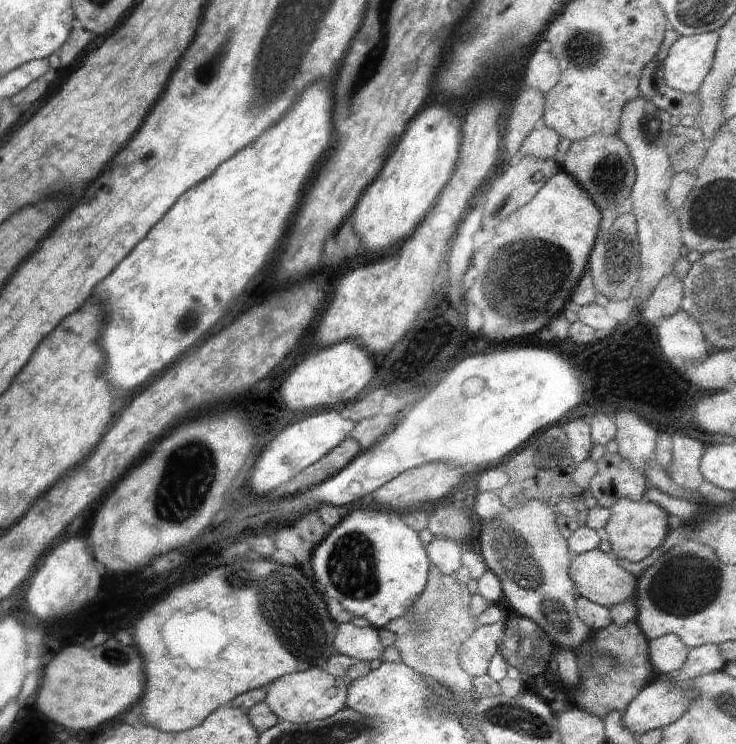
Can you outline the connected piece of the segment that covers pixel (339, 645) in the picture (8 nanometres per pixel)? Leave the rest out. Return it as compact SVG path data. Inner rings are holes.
M351 622L337 624L336 636L332 648L336 652L357 660L374 660L380 658L383 644L380 644L379 631L376 627L358 627Z

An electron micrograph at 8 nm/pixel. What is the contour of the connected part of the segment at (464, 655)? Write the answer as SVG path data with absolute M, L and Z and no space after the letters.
M504 624L478 625L459 651L462 667L472 676L487 674L492 657L497 653Z

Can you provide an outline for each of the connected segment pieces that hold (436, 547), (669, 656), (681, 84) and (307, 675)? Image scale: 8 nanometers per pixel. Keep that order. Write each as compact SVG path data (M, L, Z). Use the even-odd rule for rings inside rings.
M433 536L428 542L427 555L431 559L431 564L440 569L442 573L458 573L460 564L460 546L457 542L452 542L452 538L446 536Z
M672 633L649 641L648 652L650 662L658 674L679 675L689 649L677 634Z
M715 31L679 36L667 52L662 76L664 84L684 94L698 93L711 72L718 42L719 32Z
M316 666L304 672L295 672L276 679L267 686L265 703L282 721L294 724L306 724L316 720L324 720L346 708L347 687L349 681L343 677L334 676L326 669Z

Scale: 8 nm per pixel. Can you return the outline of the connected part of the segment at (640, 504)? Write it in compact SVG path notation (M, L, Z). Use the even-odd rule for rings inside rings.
M624 497L608 509L604 527L608 534L612 554L620 560L640 562L664 542L668 534L668 514L654 502L644 499L633 501Z

